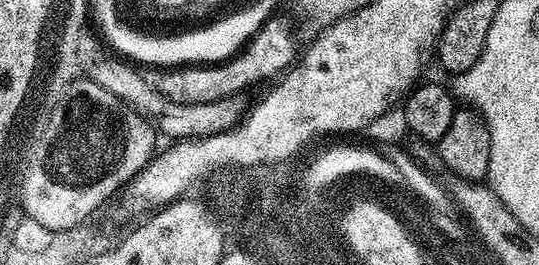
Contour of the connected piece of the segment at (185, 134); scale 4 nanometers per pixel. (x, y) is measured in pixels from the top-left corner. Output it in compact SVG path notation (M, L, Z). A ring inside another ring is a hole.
M126 60L113 68L98 66L98 62L90 62L90 74L94 74L98 82L102 82L100 88L110 86L109 90L114 90L114 94L122 94L122 98L130 98L130 102L134 102L134 106L142 106L146 114L154 114L154 118L162 118L164 135L170 140L193 140L208 138L213 134L224 134L234 129L240 118L240 115L238 116L234 111L234 104L236 104L234 98L221 98L204 104L193 104L194 110L182 110L182 106L178 106L178 110L174 110L174 106L162 106L162 102L158 102L158 98L154 98L154 94L150 94L146 86L142 86L143 71Z

